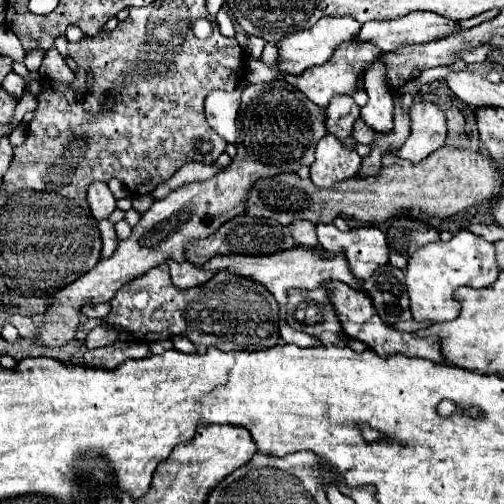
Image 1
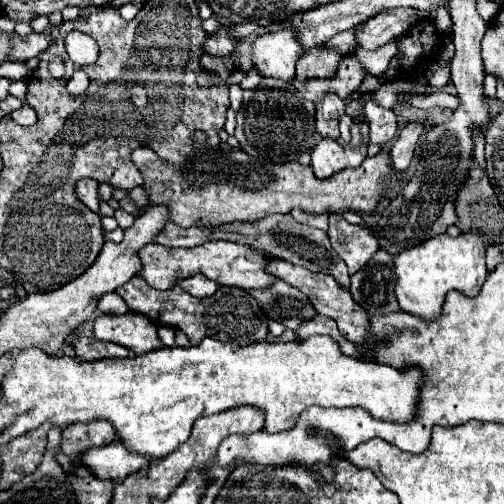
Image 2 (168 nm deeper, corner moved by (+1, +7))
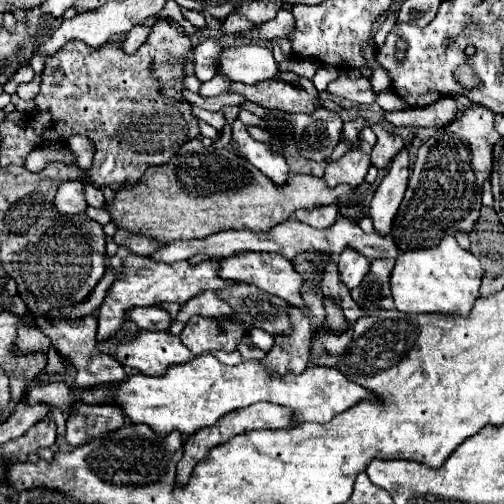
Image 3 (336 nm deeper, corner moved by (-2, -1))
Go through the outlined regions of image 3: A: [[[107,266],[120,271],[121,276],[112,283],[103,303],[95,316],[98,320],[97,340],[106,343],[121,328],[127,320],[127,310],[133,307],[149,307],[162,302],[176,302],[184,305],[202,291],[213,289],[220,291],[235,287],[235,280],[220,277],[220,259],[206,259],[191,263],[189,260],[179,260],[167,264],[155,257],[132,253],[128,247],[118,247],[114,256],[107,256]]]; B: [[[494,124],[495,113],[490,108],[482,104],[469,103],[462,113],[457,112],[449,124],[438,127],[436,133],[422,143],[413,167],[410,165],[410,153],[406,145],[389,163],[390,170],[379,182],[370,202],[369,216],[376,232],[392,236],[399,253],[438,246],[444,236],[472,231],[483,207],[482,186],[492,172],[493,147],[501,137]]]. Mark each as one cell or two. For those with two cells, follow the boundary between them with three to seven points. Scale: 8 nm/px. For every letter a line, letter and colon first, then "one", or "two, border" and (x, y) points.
A: one
B: two, border (411, 166), (406, 188), (394, 214), (389, 234)

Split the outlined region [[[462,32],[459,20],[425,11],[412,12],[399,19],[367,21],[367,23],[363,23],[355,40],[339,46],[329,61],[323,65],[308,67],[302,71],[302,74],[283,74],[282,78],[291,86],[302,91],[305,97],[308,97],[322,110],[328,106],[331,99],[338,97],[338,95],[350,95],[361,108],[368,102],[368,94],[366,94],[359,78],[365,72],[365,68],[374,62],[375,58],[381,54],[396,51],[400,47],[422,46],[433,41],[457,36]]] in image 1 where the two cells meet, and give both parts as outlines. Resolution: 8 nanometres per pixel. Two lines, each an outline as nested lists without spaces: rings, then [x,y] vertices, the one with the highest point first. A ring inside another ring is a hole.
[[[416,11],[399,19],[367,21],[367,23],[363,23],[355,41],[359,44],[371,44],[381,54],[384,54],[396,51],[400,47],[422,46],[433,41],[447,39],[462,32],[463,29],[459,25],[459,20],[446,18],[431,12]]]
[[[353,40],[339,46],[329,61],[326,61],[323,65],[308,67],[305,71],[302,71],[302,74],[298,75],[283,74],[282,78],[291,86],[302,91],[305,97],[308,97],[322,110],[328,106],[331,99],[338,97],[338,95],[350,95],[361,108],[368,102],[368,94],[366,94],[359,78],[365,72],[365,68],[369,67],[378,56],[381,56],[381,52],[375,46],[368,43],[359,44]]]

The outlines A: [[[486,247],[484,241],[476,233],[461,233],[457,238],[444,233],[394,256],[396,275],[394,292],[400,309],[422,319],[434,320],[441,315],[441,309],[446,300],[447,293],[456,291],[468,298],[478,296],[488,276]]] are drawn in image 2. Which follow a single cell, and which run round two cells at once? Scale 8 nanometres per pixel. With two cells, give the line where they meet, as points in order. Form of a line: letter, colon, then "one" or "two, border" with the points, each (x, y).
A: one

